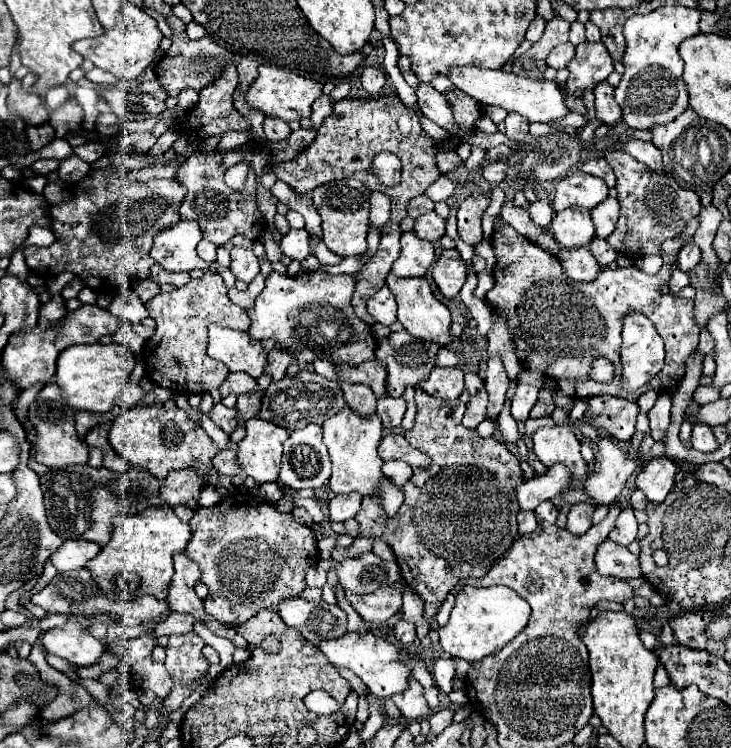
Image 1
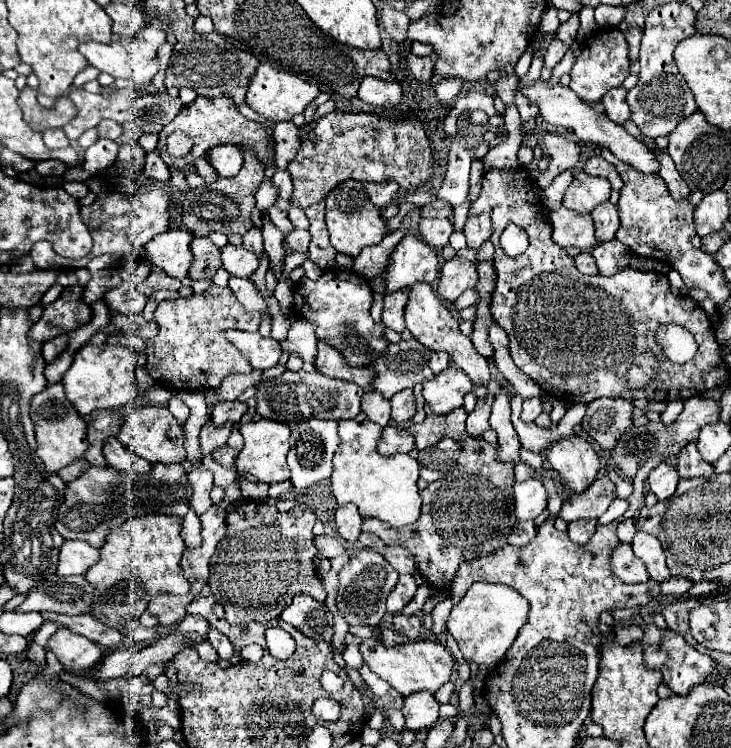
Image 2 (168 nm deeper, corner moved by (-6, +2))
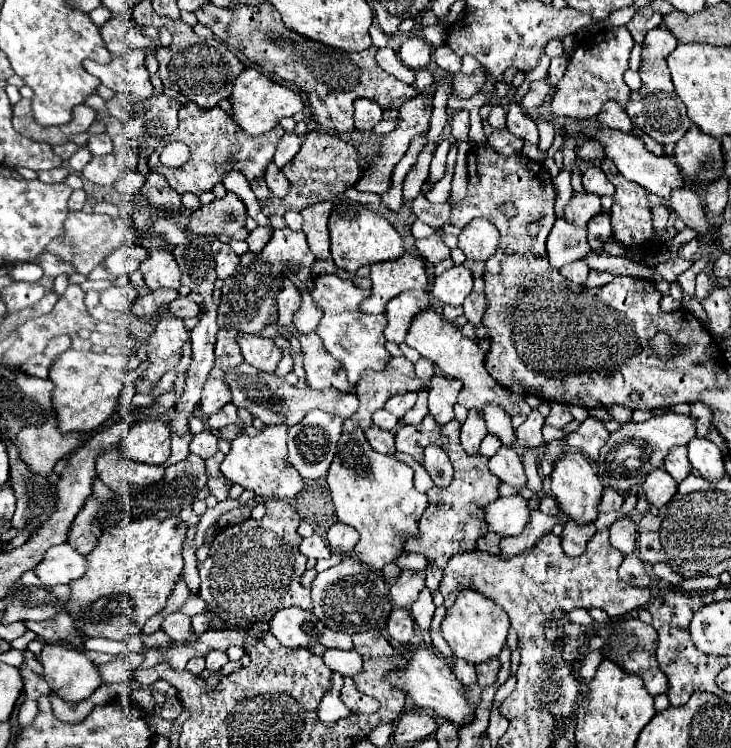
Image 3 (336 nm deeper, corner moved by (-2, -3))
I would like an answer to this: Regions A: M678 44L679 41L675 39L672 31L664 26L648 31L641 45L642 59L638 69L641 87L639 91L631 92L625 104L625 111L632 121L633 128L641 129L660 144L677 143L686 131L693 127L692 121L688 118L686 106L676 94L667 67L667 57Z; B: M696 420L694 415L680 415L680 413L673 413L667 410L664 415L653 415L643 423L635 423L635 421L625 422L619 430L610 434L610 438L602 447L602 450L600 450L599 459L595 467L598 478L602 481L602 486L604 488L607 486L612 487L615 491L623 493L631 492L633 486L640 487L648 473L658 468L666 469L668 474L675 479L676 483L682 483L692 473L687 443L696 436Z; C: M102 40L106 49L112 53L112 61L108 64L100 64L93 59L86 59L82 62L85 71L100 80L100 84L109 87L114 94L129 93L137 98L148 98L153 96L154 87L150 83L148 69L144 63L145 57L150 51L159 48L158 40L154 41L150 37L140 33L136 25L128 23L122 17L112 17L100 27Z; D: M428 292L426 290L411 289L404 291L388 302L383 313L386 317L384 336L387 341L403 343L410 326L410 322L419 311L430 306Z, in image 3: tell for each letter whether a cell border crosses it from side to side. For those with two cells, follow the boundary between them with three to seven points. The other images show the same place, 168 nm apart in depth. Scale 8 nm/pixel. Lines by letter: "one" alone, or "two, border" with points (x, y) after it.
A: one
B: two, border (686, 446), (674, 446), (665, 455), (663, 467)
C: two, border (149, 51), (137, 47), (125, 50), (113, 57)
D: one

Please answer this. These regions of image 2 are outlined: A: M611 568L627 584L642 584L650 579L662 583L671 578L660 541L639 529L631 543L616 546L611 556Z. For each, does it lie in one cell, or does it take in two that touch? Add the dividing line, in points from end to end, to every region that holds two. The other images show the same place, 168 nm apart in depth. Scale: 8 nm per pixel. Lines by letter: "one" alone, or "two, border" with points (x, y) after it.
A: two, border (631, 543), (632, 550), (643, 561), (650, 578)

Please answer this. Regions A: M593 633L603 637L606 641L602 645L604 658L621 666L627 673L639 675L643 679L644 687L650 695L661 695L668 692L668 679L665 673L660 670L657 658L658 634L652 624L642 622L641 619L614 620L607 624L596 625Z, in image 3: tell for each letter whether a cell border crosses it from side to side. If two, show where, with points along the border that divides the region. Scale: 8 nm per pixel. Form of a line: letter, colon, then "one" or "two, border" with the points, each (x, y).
A: one

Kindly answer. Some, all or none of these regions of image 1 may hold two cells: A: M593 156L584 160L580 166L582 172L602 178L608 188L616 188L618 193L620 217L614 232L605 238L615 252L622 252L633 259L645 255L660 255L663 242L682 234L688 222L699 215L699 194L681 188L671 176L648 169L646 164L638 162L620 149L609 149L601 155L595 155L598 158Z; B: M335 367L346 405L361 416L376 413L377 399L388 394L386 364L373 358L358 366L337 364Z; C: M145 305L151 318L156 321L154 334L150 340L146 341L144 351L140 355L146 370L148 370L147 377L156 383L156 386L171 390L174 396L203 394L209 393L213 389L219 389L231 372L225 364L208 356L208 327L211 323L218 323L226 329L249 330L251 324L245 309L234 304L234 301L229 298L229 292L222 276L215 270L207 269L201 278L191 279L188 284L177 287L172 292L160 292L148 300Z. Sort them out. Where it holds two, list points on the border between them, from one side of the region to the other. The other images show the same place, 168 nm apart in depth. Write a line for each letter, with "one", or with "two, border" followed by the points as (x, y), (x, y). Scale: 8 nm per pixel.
A: two, border (601, 155), (611, 167), (615, 176), (615, 187)
B: two, border (339, 381), (366, 384), (376, 399)
C: one

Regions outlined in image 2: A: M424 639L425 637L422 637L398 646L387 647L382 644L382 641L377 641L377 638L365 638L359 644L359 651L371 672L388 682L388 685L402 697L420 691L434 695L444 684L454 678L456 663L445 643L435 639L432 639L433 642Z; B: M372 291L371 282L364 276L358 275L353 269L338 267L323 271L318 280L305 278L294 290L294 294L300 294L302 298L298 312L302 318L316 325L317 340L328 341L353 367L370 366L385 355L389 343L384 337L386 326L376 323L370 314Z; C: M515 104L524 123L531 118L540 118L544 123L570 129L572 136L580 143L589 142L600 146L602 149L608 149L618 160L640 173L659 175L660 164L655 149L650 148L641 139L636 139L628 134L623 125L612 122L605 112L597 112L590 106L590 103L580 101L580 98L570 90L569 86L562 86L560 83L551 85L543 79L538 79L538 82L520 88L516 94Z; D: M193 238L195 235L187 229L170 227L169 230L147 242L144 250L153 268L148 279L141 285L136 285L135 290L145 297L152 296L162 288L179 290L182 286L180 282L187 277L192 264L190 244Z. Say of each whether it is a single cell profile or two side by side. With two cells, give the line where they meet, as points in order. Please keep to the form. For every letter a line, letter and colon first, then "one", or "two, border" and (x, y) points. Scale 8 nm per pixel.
A: one
B: one
C: two, border (519, 91), (530, 98), (537, 106), (539, 117)
D: two, border (153, 268), (160, 268), (169, 276), (175, 277), (180, 281)

